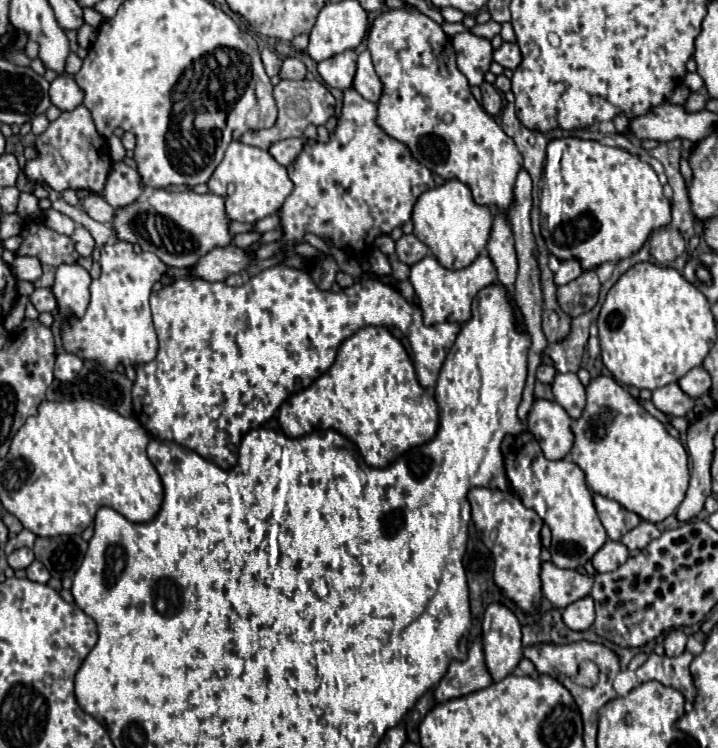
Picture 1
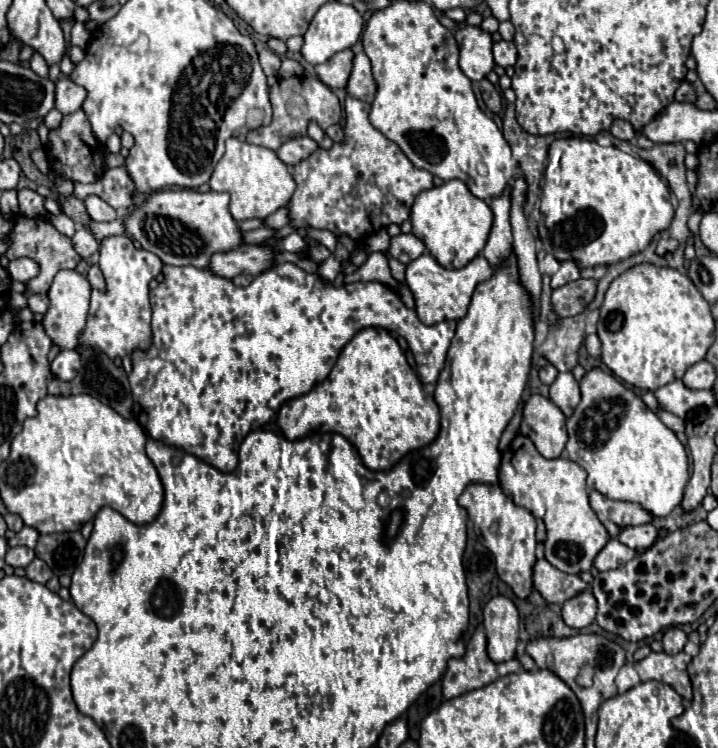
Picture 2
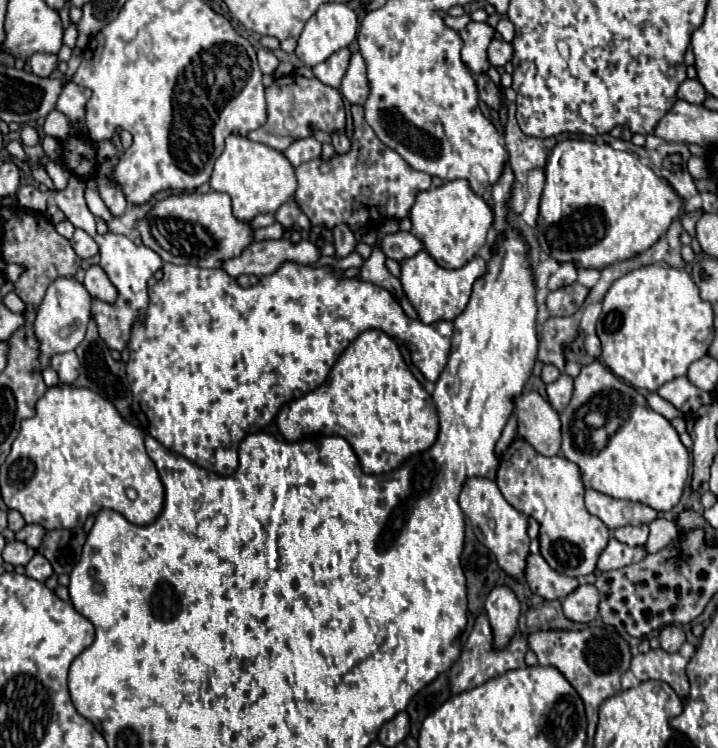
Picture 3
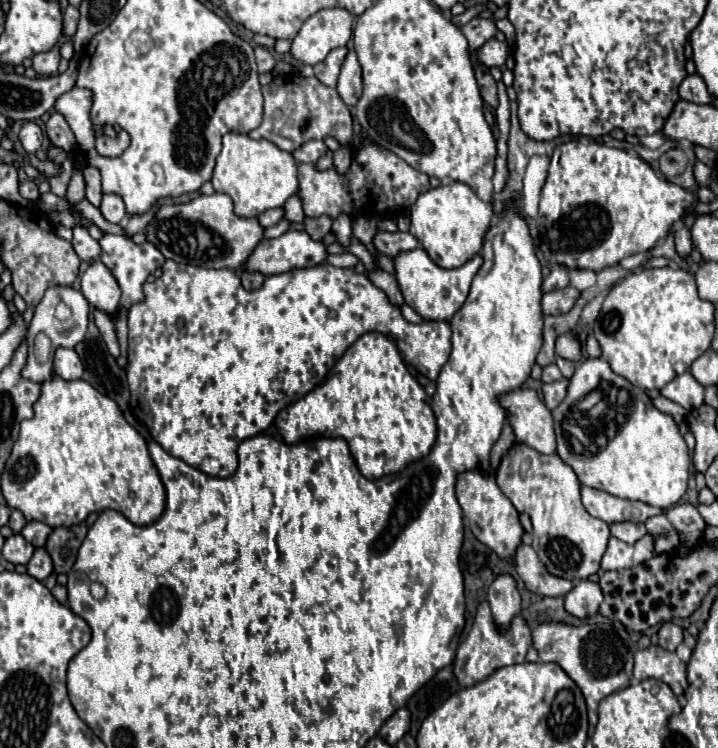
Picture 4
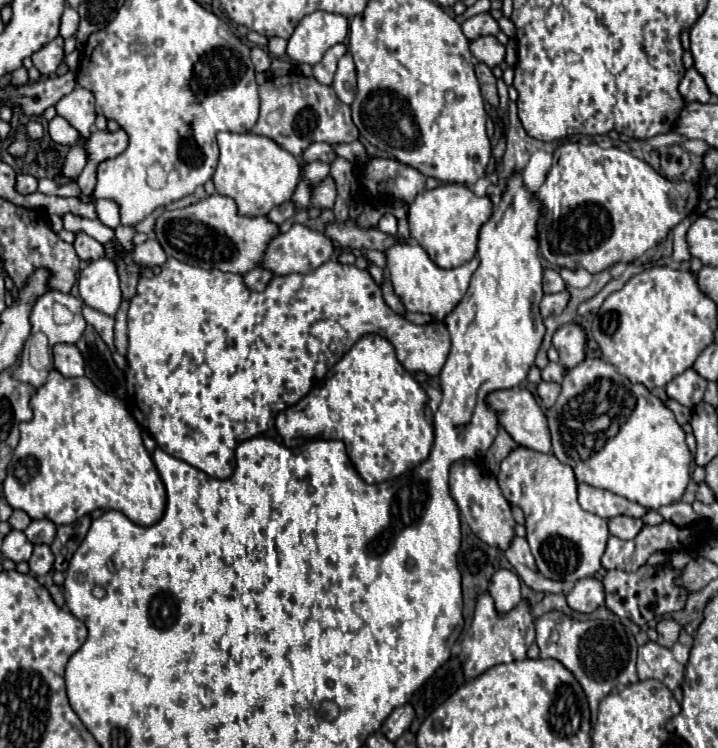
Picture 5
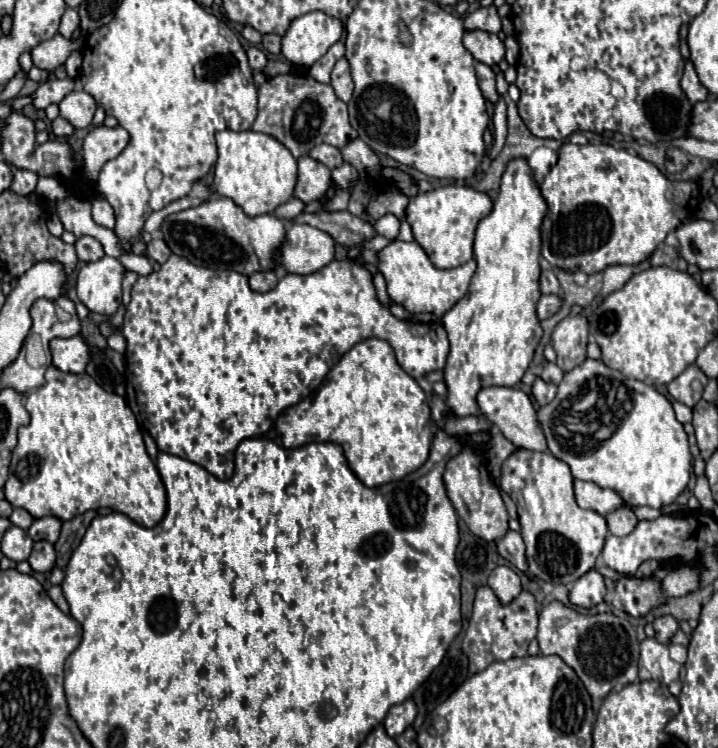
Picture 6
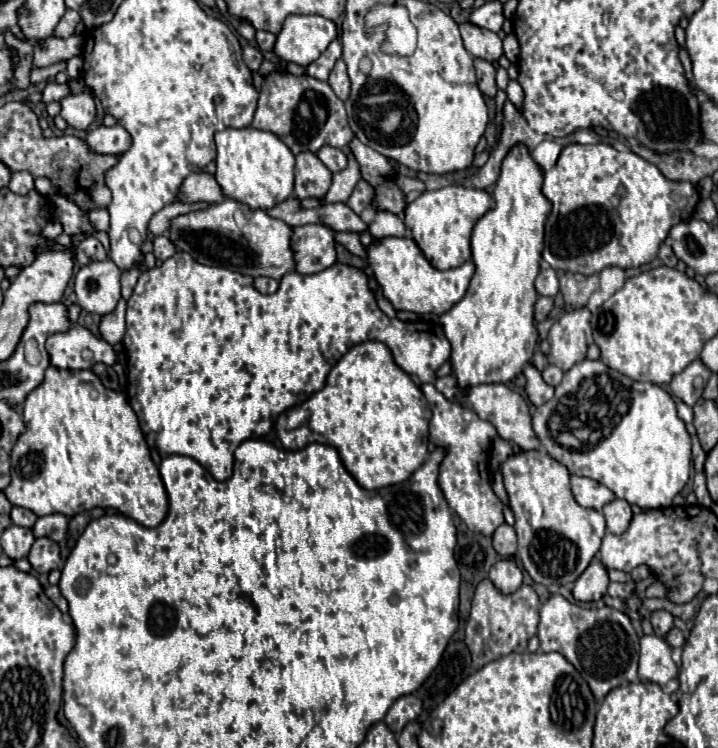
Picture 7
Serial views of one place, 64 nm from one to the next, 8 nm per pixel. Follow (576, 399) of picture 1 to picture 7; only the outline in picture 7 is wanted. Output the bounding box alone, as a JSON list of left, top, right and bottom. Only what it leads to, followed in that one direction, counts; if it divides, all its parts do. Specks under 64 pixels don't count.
[522,364,554,406]

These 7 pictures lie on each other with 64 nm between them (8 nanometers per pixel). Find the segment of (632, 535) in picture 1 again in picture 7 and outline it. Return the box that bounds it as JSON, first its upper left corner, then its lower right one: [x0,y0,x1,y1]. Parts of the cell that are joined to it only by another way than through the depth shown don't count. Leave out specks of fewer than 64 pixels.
[602,500,632,534]

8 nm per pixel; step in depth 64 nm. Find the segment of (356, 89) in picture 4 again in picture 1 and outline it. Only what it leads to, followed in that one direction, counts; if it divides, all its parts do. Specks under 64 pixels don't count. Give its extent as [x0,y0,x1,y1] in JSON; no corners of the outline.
[352,50,382,102]

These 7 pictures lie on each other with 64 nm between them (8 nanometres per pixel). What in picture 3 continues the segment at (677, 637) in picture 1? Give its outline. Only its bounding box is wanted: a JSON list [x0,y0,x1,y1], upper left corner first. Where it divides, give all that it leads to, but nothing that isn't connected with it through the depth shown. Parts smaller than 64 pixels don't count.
[660,624,686,652]

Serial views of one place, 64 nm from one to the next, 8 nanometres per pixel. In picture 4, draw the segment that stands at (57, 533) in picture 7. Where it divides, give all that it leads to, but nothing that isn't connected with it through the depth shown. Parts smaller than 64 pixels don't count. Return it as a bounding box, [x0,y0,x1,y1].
[20,522,52,548]

